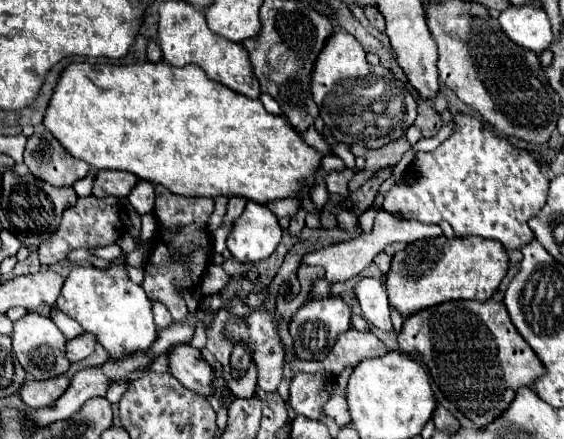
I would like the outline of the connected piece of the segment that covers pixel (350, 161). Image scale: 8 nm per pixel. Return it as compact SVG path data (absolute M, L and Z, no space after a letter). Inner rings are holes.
M336 142L336 144L332 146L332 154L334 154L334 156L338 156L338 158L342 158L342 160L346 162L346 166L348 166L348 168L356 170L354 154L350 152L350 146L348 146L348 144L344 144L344 142Z

